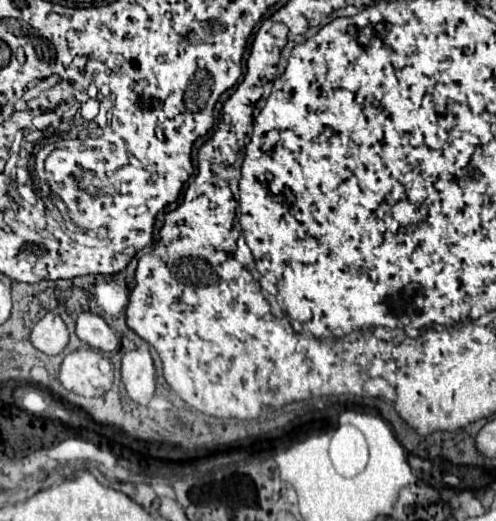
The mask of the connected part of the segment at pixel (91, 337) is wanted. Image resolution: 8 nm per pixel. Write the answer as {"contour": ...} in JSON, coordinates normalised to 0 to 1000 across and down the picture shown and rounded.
{"contour":[[[163,601],[155,612],[151,639],[163,655],[179,658],[188,670],[200,674],[232,674],[240,666],[232,635],[196,601]]]}

